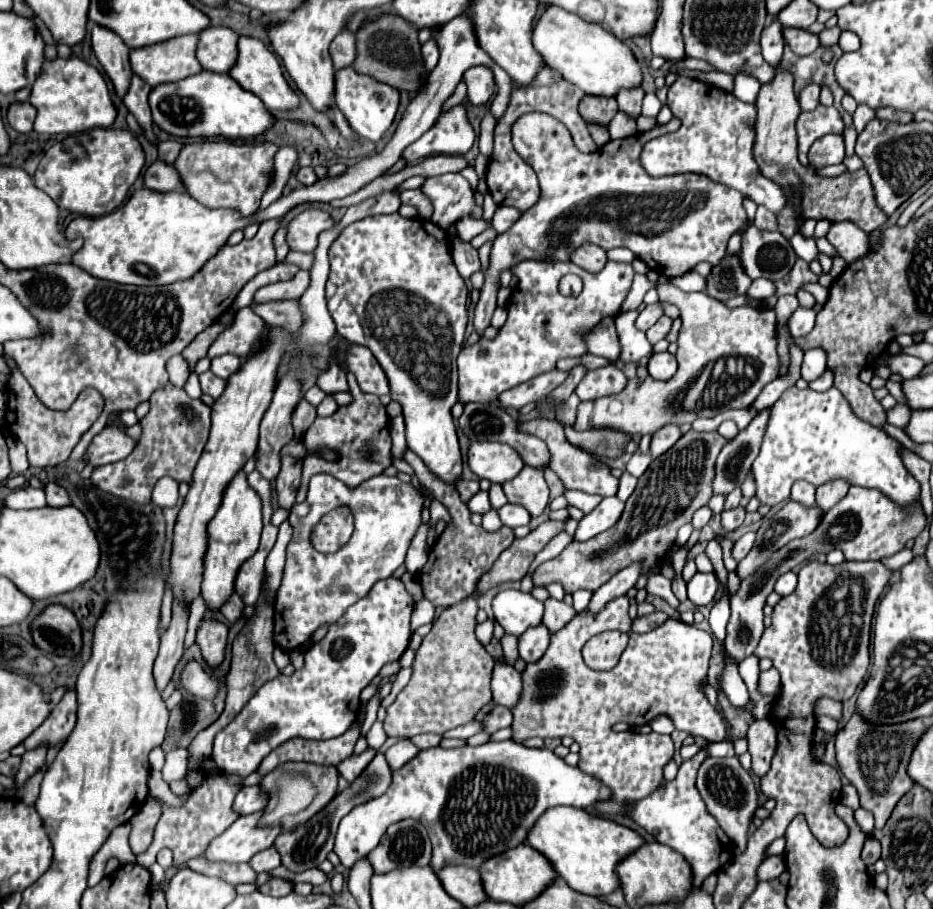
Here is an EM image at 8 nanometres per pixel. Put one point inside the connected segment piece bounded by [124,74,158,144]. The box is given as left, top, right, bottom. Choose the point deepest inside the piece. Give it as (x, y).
(136, 100)

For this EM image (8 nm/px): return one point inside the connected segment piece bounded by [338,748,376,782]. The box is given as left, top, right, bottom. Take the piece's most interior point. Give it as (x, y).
(350, 768)

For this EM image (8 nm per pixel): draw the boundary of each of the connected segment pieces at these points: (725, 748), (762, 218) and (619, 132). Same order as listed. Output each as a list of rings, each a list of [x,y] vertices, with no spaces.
[[[720,742],[720,744],[708,744],[704,746],[704,750],[708,750],[710,756],[720,756],[720,758],[726,758],[726,756],[734,756],[734,746],[730,742]]]
[[[758,206],[758,212],[756,212],[756,222],[754,222],[760,230],[776,230],[778,222],[776,222],[776,216],[770,214],[770,210],[762,210],[762,206]]]
[[[618,112],[616,118],[610,122],[610,138],[612,140],[618,140],[618,138],[626,138],[626,136],[634,136],[638,130],[636,130],[636,120],[628,118],[626,114]]]

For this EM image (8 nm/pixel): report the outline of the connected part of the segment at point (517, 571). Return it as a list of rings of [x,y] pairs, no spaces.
[[[548,520],[544,524],[540,524],[536,530],[532,530],[528,536],[514,540],[498,558],[498,562],[492,566],[490,572],[486,572],[478,584],[476,594],[498,586],[500,582],[508,582],[508,580],[522,580],[528,572],[528,566],[532,564],[534,556],[548,544],[548,540],[552,536],[556,536],[558,532],[562,532],[564,522],[554,522]]]

